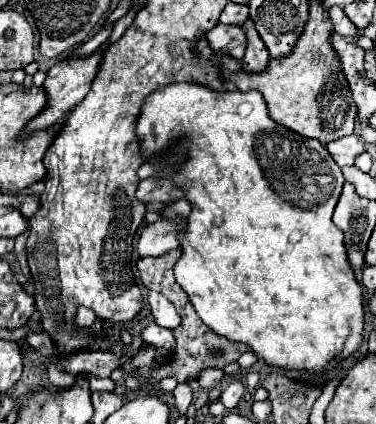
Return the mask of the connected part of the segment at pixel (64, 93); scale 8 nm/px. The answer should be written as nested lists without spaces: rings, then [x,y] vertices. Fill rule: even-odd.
[[[97,50],[97,52],[93,52],[91,56],[81,58],[81,60],[71,58],[71,60],[57,62],[53,68],[49,68],[49,70],[47,70],[47,78],[45,78],[45,82],[43,82],[43,90],[45,90],[45,96],[47,96],[47,104],[45,104],[43,112],[37,114],[37,118],[33,118],[33,120],[25,126],[25,132],[47,130],[47,128],[51,128],[53,124],[61,122],[63,114],[69,112],[73,106],[77,106],[77,104],[85,98],[85,94],[89,92],[99,62],[101,62],[101,50]]]

